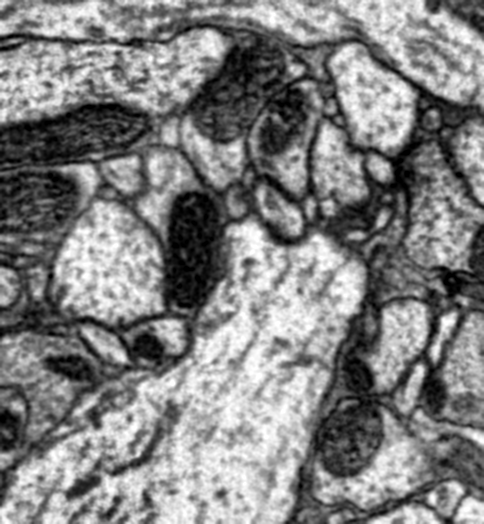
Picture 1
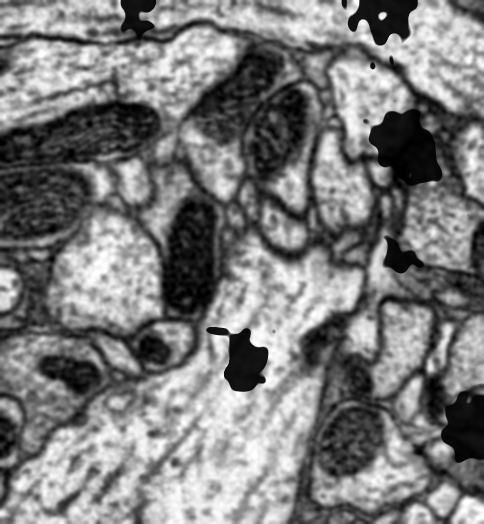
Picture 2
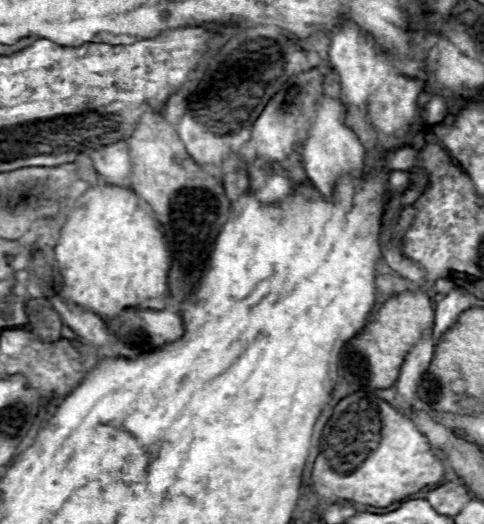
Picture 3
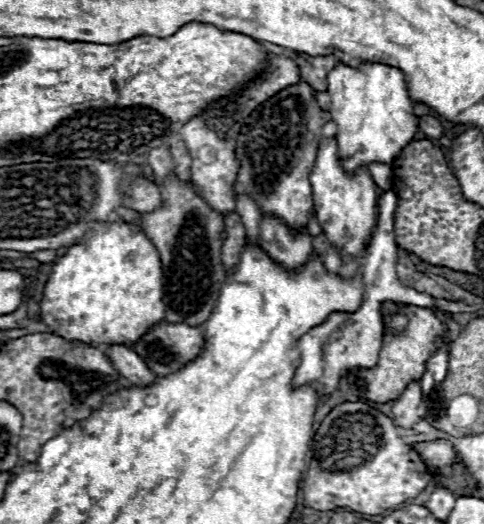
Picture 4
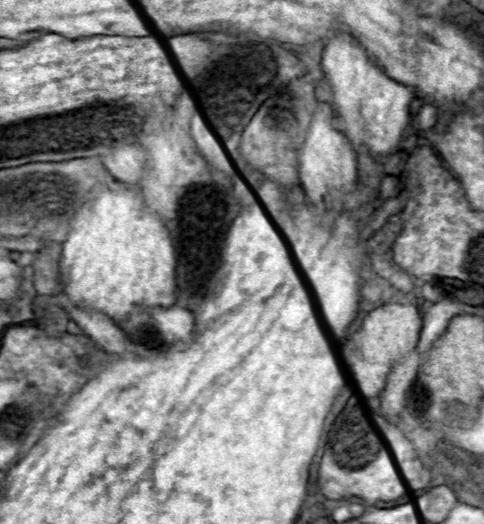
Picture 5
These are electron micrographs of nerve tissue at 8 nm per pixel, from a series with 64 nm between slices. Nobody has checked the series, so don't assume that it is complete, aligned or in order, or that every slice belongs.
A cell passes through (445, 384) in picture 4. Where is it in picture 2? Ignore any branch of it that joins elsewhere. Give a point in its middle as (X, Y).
(478, 366)

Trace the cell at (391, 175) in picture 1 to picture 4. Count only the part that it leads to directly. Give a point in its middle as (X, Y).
(381, 173)

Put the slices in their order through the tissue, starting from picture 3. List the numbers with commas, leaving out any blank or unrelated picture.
3, 5, 1, 2, 4

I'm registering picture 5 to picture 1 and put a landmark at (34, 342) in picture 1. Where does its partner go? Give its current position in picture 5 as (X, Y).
(40, 339)

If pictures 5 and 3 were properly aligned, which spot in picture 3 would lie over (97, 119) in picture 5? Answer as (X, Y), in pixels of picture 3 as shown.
(88, 124)

